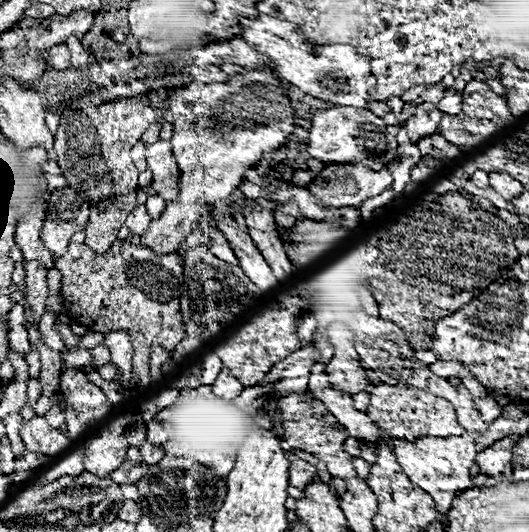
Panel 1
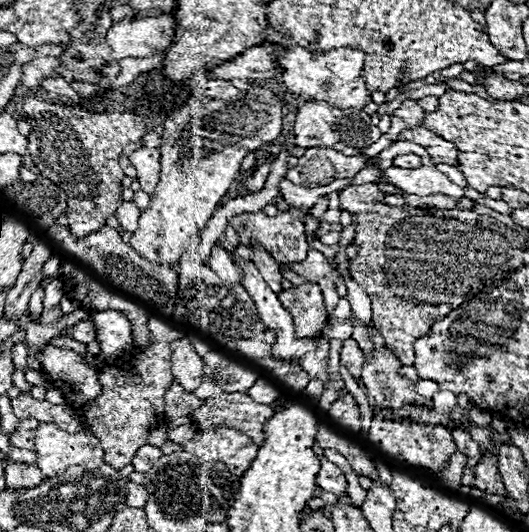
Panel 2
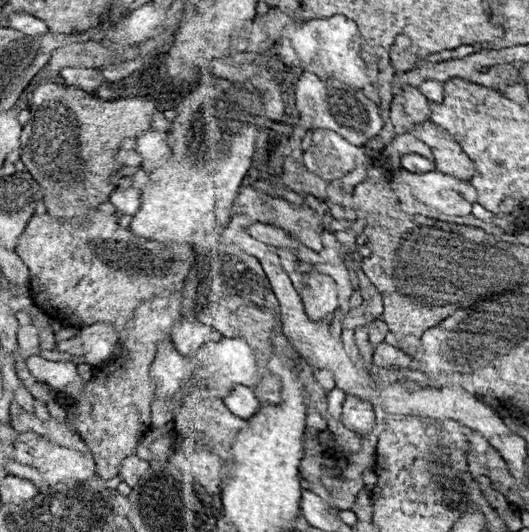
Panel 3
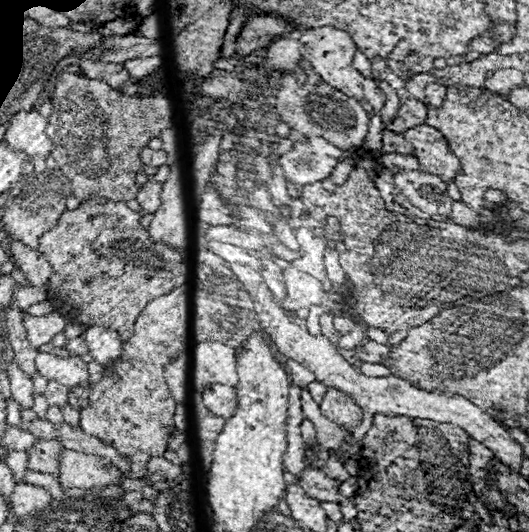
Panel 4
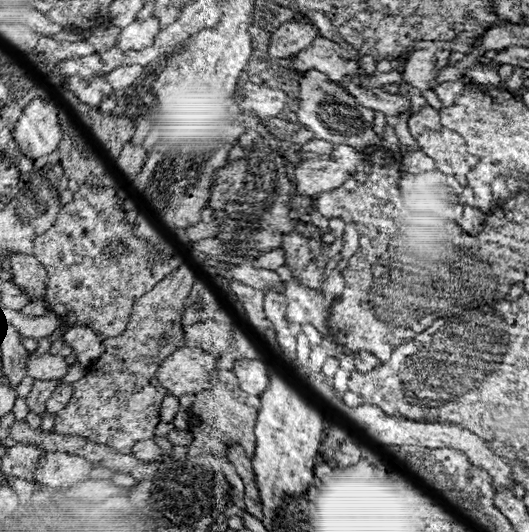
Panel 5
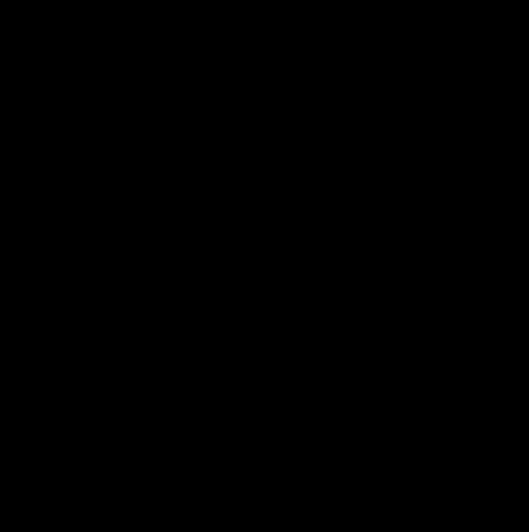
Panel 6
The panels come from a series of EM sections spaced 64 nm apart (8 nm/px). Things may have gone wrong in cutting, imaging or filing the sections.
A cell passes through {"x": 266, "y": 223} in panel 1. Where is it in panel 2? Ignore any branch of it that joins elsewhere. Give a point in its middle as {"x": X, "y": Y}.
{"x": 271, "y": 272}

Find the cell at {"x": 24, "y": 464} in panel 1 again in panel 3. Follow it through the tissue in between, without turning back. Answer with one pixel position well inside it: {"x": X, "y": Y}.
{"x": 26, "y": 443}

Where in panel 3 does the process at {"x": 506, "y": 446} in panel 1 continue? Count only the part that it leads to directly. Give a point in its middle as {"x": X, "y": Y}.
{"x": 520, "y": 494}

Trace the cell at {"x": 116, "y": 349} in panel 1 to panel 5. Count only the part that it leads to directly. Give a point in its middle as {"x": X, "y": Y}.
{"x": 83, "y": 341}

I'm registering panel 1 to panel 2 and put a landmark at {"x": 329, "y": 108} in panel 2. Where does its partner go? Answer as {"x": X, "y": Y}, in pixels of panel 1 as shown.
{"x": 342, "y": 112}

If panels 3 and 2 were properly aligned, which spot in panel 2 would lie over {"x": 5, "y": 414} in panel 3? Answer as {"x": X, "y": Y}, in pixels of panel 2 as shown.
{"x": 5, "y": 402}

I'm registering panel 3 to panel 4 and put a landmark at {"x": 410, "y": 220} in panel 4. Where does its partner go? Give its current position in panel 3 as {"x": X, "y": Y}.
{"x": 432, "y": 222}

